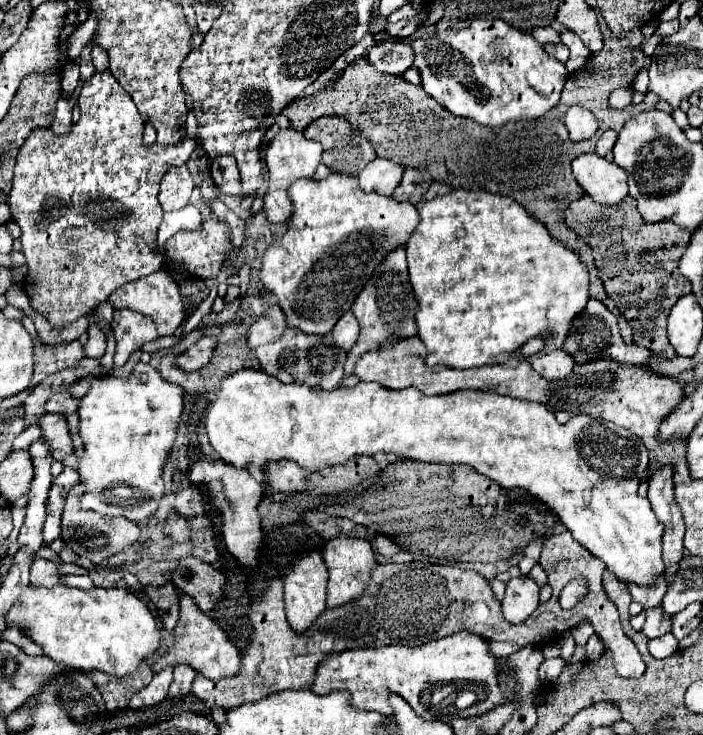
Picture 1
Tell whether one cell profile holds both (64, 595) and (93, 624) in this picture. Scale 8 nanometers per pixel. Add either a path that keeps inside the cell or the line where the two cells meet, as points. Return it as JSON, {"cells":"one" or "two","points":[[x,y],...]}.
{"cells":"one","points":[[90,603]]}

